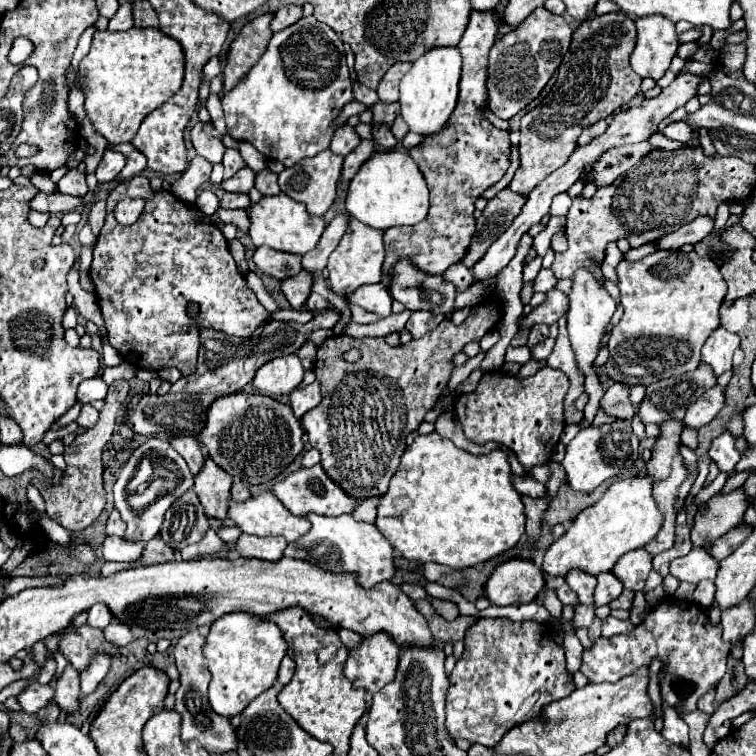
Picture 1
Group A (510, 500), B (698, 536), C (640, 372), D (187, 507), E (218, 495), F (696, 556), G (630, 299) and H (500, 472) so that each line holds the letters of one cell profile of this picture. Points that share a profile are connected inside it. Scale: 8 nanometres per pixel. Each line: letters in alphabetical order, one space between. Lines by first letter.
A H
B
C G
D
E
F

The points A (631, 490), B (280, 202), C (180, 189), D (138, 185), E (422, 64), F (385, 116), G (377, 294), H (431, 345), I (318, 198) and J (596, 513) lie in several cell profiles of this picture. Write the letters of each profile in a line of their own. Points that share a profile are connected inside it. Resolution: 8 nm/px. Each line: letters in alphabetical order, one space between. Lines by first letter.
A J
B
C
D
E
F
G
H
I

